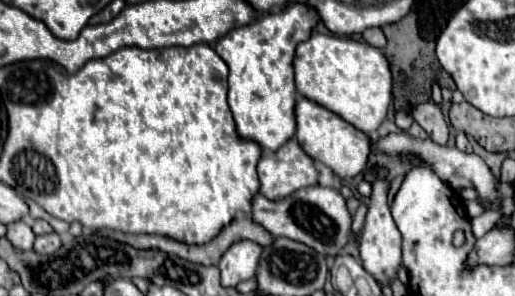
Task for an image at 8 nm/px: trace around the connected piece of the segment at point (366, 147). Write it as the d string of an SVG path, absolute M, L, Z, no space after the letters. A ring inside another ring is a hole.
M300 96L296 100L296 140L306 150L308 156L312 156L316 162L330 166L340 178L348 180L366 170L374 138L356 130L352 124L348 124L334 112L326 110L324 106Z

